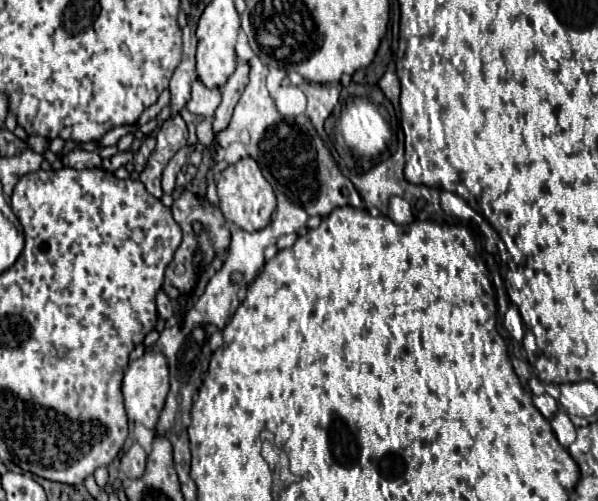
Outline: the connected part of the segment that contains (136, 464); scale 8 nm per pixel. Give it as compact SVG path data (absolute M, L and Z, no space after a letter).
M134 442L120 460L120 472L126 478L140 478L144 470L146 470L146 450L138 442Z

